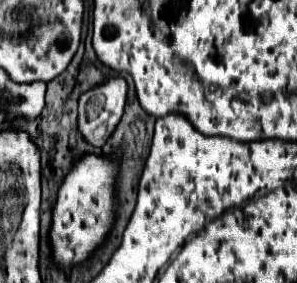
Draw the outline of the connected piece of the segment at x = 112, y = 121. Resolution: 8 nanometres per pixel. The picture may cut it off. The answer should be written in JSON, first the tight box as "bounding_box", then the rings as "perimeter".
{"bounding_box":[77,77,127,143],"perimeter":[[[113,77],[79,97],[77,129],[87,143],[93,143],[93,131],[101,123],[107,123],[107,137],[115,131],[123,115],[125,97],[127,83],[123,77]]]}

